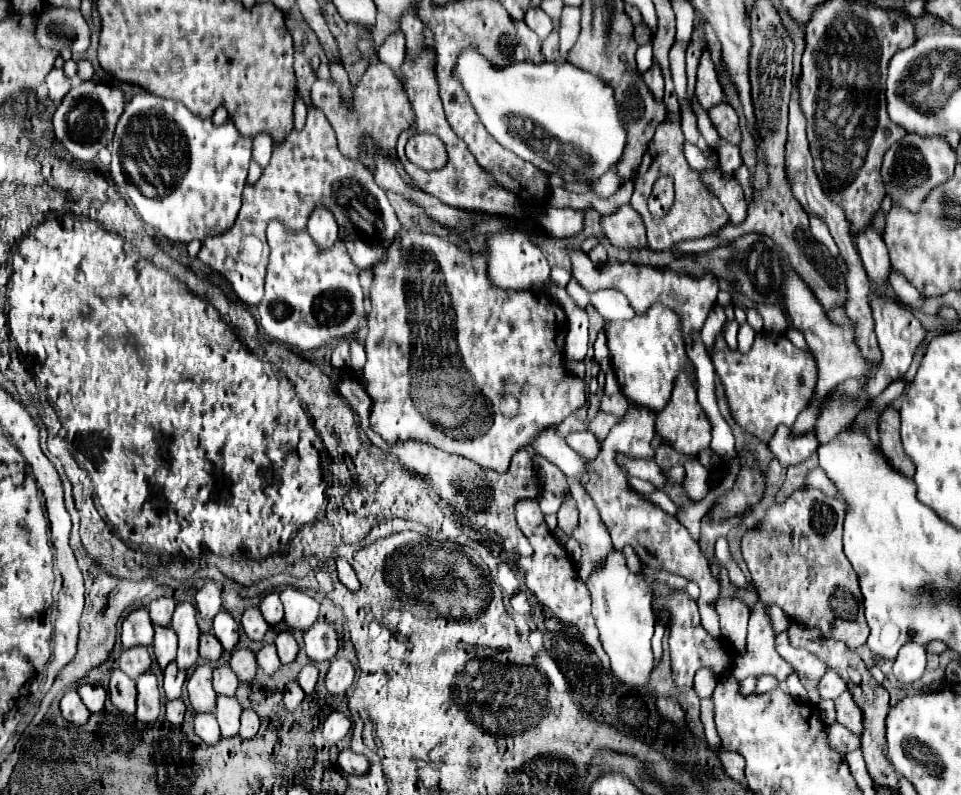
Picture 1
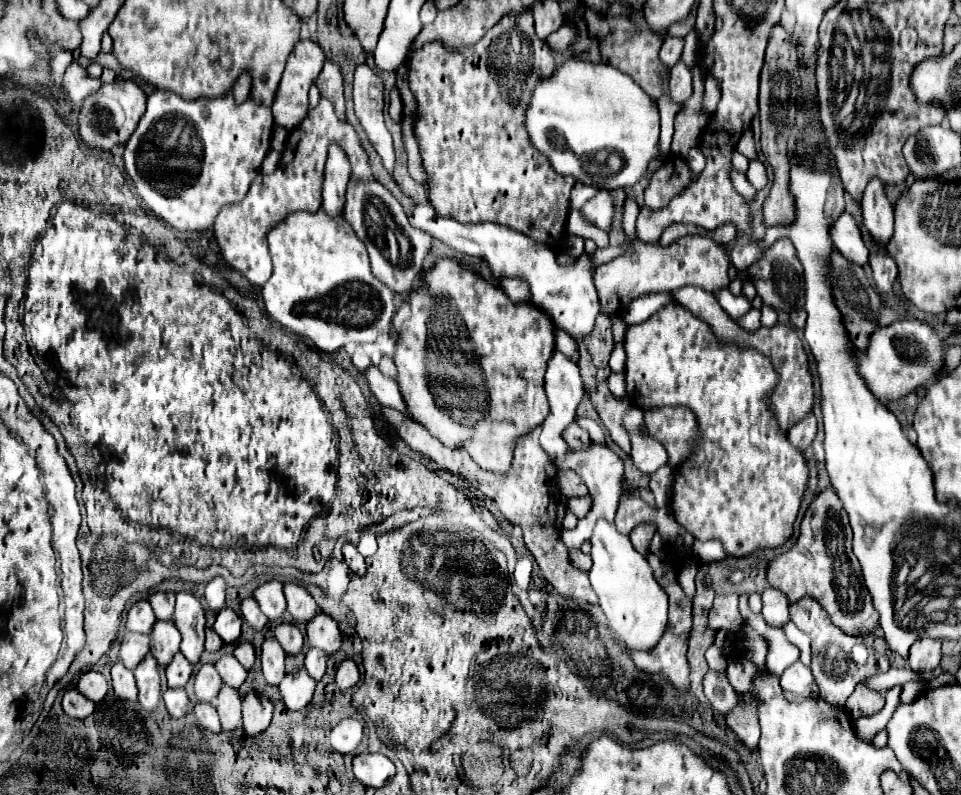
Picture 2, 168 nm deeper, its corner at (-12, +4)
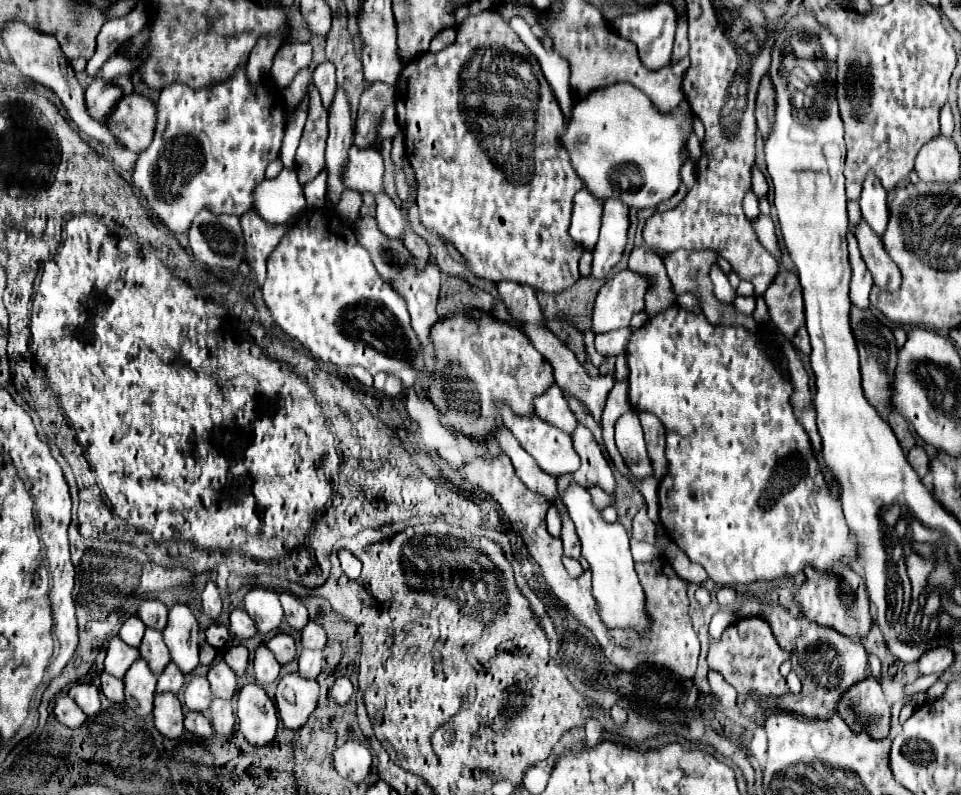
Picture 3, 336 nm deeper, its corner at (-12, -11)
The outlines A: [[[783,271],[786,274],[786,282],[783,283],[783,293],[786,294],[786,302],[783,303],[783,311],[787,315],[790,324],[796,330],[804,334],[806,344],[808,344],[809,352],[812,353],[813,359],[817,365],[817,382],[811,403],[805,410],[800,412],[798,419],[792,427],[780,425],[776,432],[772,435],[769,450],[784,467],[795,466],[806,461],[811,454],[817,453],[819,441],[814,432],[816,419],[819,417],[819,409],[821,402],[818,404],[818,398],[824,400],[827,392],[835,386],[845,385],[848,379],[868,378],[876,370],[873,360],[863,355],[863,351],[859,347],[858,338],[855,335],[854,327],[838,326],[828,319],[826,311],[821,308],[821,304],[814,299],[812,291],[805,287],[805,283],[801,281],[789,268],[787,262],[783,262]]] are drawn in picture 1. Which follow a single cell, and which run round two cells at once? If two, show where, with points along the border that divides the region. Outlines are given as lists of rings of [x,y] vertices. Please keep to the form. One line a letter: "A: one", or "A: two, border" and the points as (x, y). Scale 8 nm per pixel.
A: two, border (791, 427), (797, 434), (808, 428), (813, 429)

